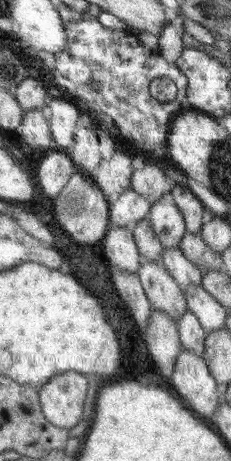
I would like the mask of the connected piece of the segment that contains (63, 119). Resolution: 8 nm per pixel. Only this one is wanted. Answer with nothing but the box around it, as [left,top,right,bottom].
[50,99,80,149]

